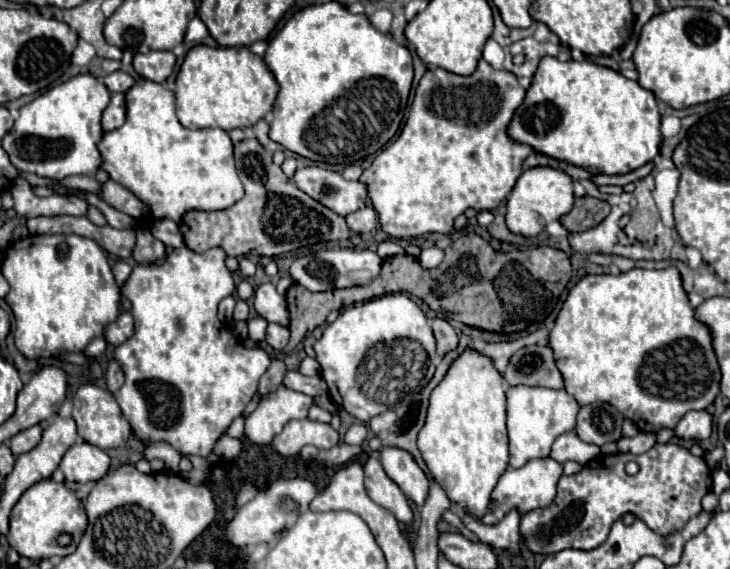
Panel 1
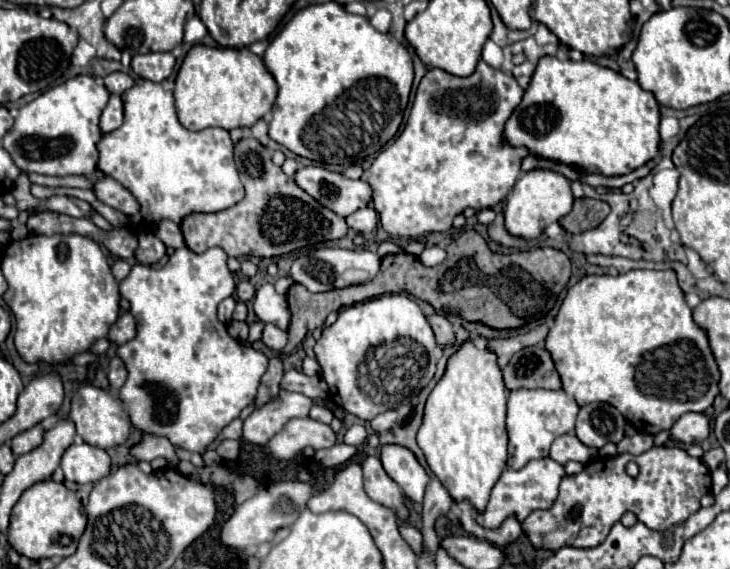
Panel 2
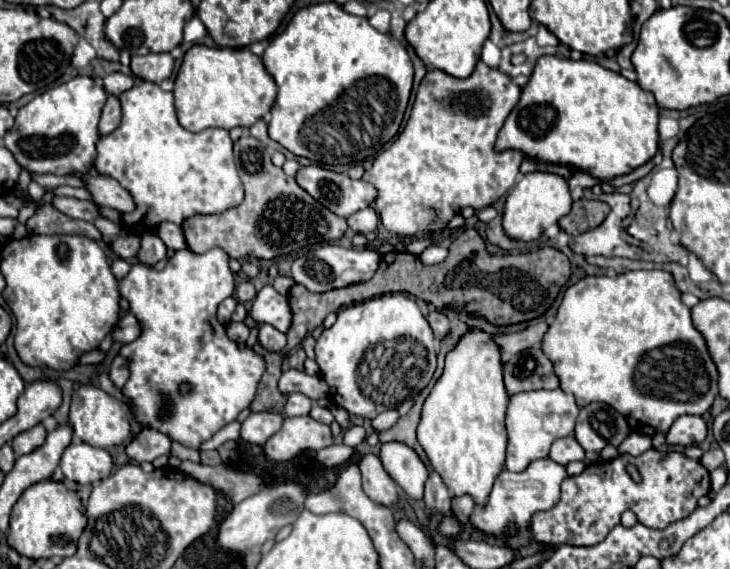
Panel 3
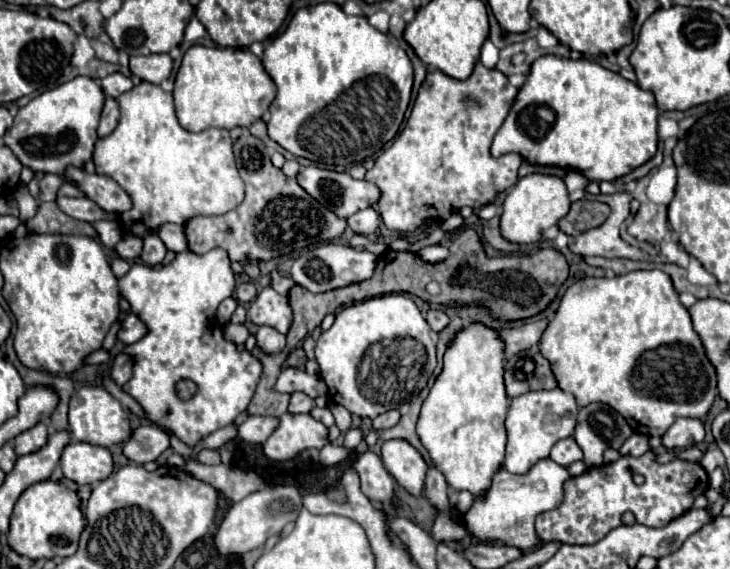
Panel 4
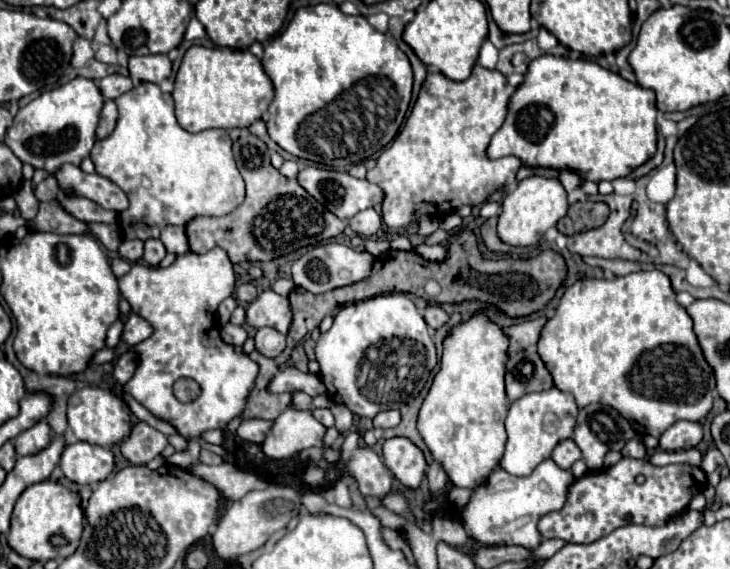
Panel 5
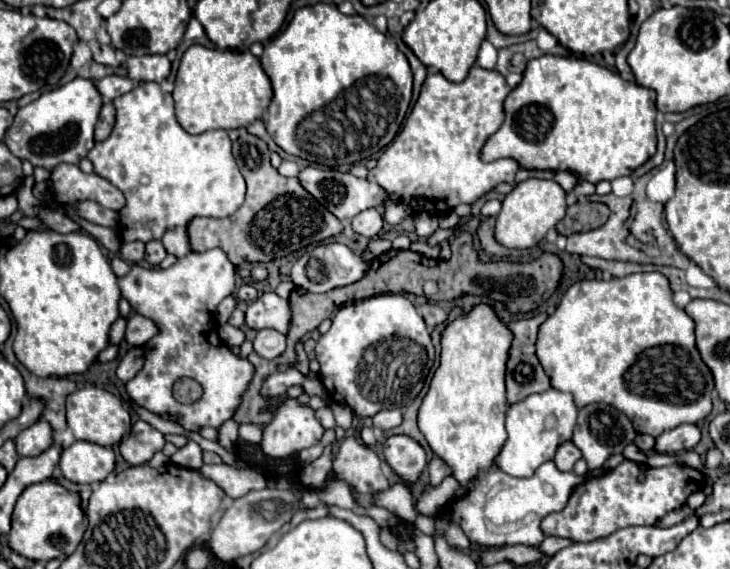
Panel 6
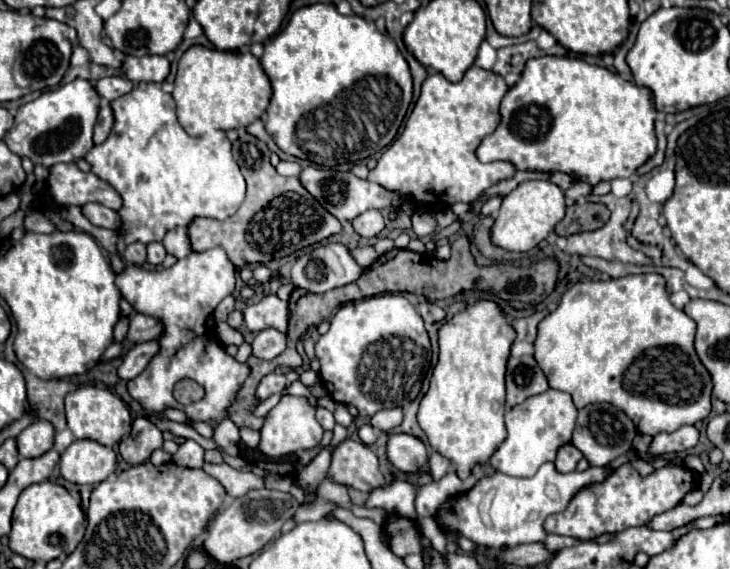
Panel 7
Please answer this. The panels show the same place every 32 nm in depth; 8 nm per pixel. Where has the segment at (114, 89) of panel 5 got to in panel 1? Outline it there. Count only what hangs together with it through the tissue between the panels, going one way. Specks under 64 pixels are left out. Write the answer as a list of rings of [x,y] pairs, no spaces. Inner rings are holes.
[[[118,70],[118,72],[108,74],[108,76],[104,78],[104,84],[106,84],[106,88],[108,88],[110,92],[126,92],[126,90],[132,88],[134,78],[132,78],[130,74]]]

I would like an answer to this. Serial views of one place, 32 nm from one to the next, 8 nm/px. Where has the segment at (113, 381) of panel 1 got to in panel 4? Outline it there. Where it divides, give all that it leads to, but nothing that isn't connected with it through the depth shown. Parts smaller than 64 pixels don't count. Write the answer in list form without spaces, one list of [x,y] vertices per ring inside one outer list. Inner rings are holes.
[[[118,354],[118,356],[114,358],[112,378],[114,378],[114,382],[116,382],[118,386],[124,386],[124,384],[130,380],[130,376],[132,376],[132,366],[134,366],[134,360],[132,360],[132,356],[128,356],[128,354]]]

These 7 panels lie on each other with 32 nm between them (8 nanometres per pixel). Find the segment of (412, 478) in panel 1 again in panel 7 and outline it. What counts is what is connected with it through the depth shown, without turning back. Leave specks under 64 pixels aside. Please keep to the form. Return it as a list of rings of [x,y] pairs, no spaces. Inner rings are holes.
[[[392,434],[388,440],[388,458],[396,470],[412,474],[426,466],[428,452],[420,438],[412,434]]]

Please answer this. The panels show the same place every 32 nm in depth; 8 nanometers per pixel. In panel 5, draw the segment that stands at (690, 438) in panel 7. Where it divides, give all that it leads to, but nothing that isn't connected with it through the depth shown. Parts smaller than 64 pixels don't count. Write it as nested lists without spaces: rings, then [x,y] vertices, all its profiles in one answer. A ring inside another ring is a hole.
[[[680,422],[660,436],[660,448],[666,452],[694,448],[702,440],[702,426],[698,422]]]

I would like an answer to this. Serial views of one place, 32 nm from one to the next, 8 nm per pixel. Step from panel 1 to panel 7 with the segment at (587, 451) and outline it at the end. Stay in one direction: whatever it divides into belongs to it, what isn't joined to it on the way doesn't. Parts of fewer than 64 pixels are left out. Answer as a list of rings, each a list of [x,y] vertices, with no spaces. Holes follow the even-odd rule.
[[[564,444],[564,448],[560,448],[558,458],[556,458],[556,470],[558,472],[572,472],[572,470],[576,470],[580,460],[582,460],[582,454],[572,444]]]

